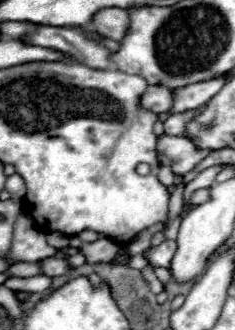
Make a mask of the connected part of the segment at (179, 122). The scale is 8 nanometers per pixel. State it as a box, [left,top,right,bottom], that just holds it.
[165,110,195,136]

